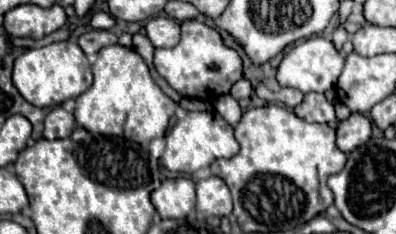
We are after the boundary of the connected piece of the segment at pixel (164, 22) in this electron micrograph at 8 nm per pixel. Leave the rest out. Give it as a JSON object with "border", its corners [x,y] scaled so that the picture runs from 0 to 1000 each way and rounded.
{"border":[[[399,68],[374,85],[369,154],[394,205],[434,205],[455,179],[455,94],[429,68]]]}

